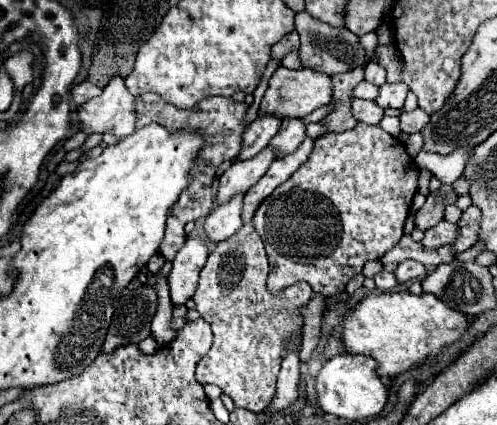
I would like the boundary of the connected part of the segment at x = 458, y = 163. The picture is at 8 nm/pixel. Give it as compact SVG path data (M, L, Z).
M455 148L451 154L433 154L427 150L421 150L415 156L417 166L423 166L431 174L435 174L443 184L453 184L457 178L461 178L463 170L467 168L467 160L471 160L473 148Z

